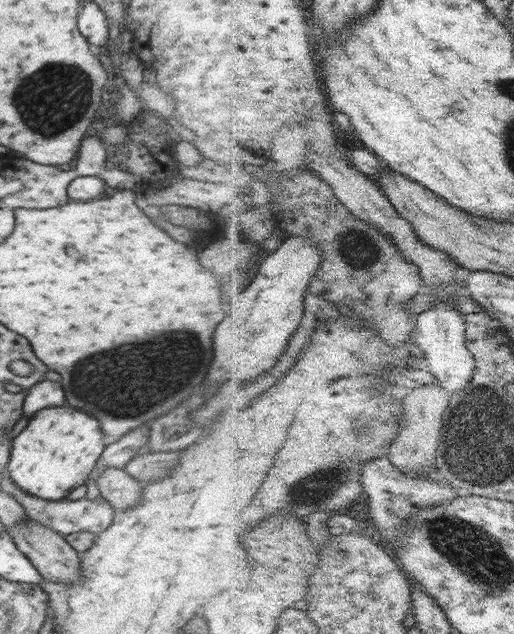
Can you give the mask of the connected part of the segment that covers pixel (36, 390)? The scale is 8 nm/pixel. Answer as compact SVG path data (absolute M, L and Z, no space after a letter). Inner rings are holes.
M41 380L33 384L26 393L23 402L23 416L31 418L42 408L62 406L66 402L65 392L58 382Z

